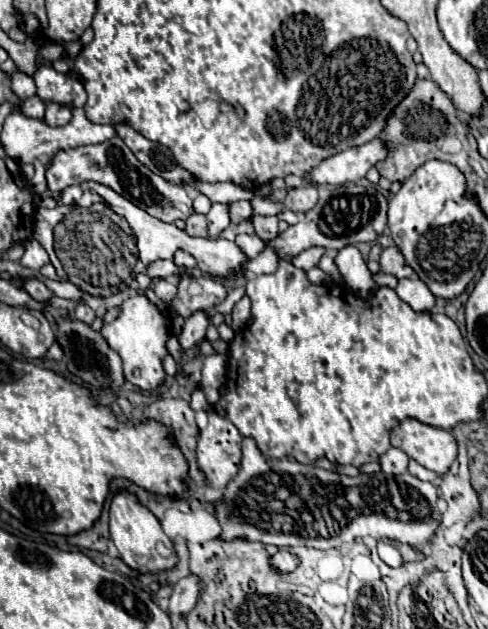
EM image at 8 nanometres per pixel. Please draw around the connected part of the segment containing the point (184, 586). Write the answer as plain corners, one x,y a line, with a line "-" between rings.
187,575
183,579
179,579
173,587
171,593
171,603
169,603
169,613
189,613
197,599
199,599
199,591
201,591
201,581
197,575

